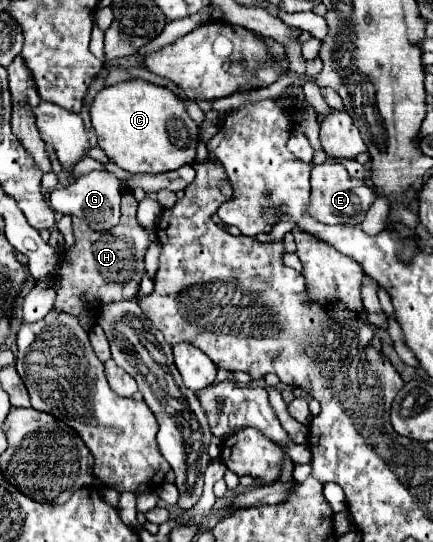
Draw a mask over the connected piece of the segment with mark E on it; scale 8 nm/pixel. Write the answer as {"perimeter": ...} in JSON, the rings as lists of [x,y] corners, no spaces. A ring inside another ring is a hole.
{"perimeter":[[[325,160],[323,164],[315,164],[311,170],[311,206],[309,214],[313,218],[323,220],[323,224],[359,224],[363,222],[369,206],[375,200],[375,190],[365,182],[349,176],[343,164],[335,160]]]}

